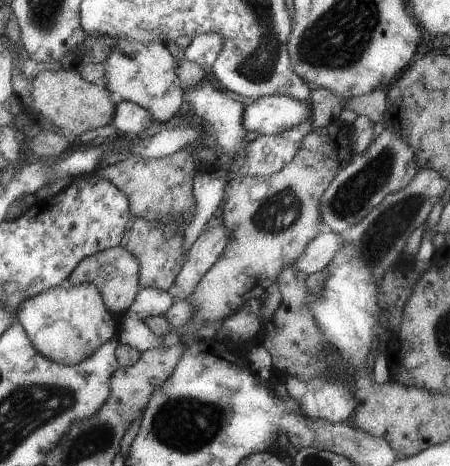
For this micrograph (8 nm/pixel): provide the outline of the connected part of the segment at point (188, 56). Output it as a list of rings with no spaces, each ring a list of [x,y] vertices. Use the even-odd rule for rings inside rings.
[[[218,32],[198,34],[183,49],[184,56],[181,60],[197,63],[203,68],[209,68],[216,59],[218,52],[223,48],[223,43],[224,38]]]

